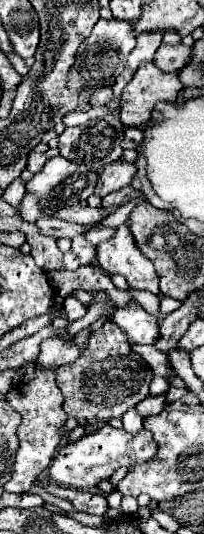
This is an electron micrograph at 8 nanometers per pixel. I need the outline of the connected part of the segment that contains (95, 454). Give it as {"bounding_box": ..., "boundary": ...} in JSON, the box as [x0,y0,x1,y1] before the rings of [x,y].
{"bounding_box":[50,424,158,490],"boundary":[[[110,424],[98,428],[92,434],[82,436],[78,442],[70,442],[54,456],[54,462],[50,464],[50,476],[56,484],[76,490],[94,490],[102,480],[108,480],[118,468],[134,468],[140,462],[148,462],[154,458],[158,446],[154,442],[154,436],[150,430],[142,428],[136,434],[126,432],[124,428],[112,428]]]}

